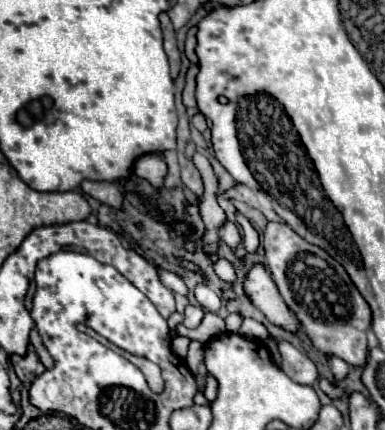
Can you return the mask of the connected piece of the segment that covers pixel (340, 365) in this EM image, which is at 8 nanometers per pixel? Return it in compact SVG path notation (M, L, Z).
M328 355L328 361L332 363L332 369L334 369L334 377L336 377L336 381L344 379L346 373L348 373L348 369L350 369L350 365L348 365L344 359L336 357L336 355Z

